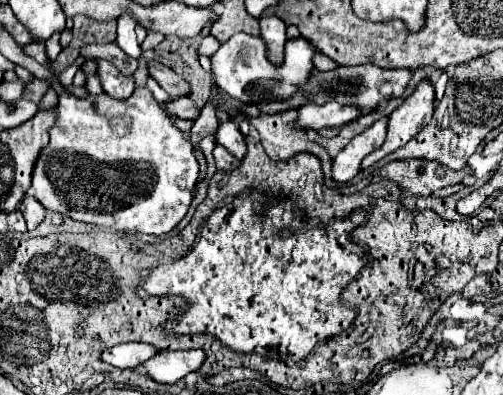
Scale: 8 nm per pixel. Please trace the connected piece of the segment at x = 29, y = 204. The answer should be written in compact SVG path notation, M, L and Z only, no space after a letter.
M32 192L26 194L26 198L22 200L22 206L18 206L18 208L20 208L20 212L24 214L24 218L28 222L28 230L34 230L44 218L44 206L32 196Z

